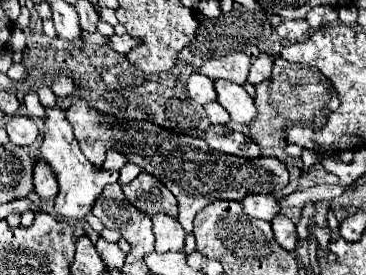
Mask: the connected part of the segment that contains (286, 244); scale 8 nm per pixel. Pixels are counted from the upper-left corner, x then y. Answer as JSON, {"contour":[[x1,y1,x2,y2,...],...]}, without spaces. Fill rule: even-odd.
{"contour":[[276,215,272,219,272,231,274,231,276,243,282,249,286,249,286,251,296,249,296,225,292,223,292,219,288,219,286,215]]}

